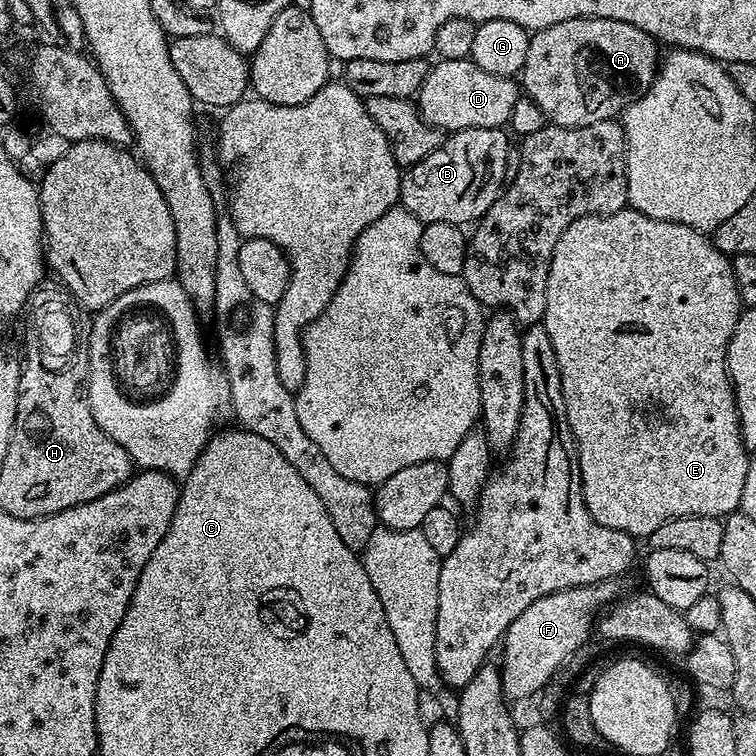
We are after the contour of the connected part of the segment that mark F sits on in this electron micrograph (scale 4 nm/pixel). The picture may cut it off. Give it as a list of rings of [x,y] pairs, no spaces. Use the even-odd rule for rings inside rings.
[[[603,580],[597,584],[583,584],[546,594],[522,610],[514,622],[510,622],[502,641],[504,664],[500,668],[504,694],[509,701],[524,700],[527,696],[535,697],[543,692],[558,666],[566,662],[579,647],[589,643],[588,635],[594,632],[602,609],[617,599],[616,586],[616,580]]]

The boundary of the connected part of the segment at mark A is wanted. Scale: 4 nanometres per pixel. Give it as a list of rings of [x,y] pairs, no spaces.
[[[589,16],[558,22],[529,35],[522,88],[531,100],[538,102],[549,125],[557,128],[590,126],[594,122],[619,117],[634,100],[643,96],[644,91],[654,82],[661,63],[662,52],[659,50],[657,41],[650,34],[638,30],[638,26],[630,26],[630,22]]]

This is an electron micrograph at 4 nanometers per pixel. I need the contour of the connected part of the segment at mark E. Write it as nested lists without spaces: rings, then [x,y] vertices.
[[[631,206],[605,216],[583,216],[566,226],[550,258],[546,310],[542,323],[546,334],[550,334],[550,342],[558,358],[566,418],[570,422],[580,459],[582,494],[586,510],[590,510],[594,522],[634,538],[647,538],[654,530],[658,530],[658,526],[662,526],[662,522],[670,522],[670,518],[694,514],[727,518],[739,509],[742,486],[746,486],[746,450],[740,433],[736,395],[732,393],[732,380],[728,376],[728,347],[741,311],[731,259],[716,249],[711,235],[699,228],[655,220]]]

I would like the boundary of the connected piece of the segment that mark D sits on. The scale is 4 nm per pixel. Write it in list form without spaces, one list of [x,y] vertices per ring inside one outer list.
[[[470,58],[440,60],[428,69],[418,93],[418,107],[427,124],[433,124],[435,128],[448,134],[467,128],[504,128],[510,118],[510,110],[514,110],[514,102],[518,102],[521,94],[521,85],[513,77],[486,74],[486,70],[482,70],[482,66],[478,66]]]

